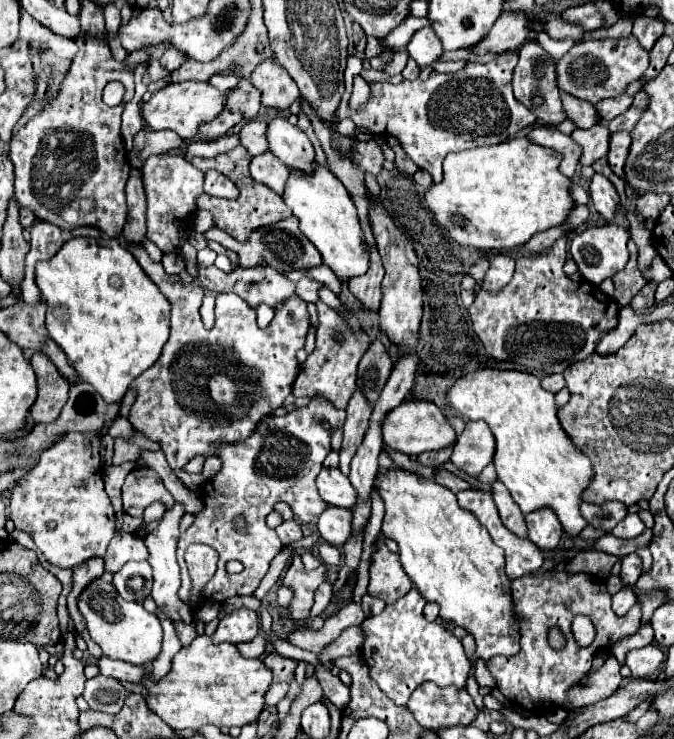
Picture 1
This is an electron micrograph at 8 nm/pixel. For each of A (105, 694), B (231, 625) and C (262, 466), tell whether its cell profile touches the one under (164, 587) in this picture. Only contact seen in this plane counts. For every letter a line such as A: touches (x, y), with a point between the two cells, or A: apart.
A: apart
B: apart
C: touches (179, 576)

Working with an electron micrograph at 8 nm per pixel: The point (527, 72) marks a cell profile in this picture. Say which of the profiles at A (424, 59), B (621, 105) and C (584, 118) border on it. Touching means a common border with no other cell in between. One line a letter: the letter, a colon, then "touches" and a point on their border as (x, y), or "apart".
A: apart
B: apart
C: touches (562, 104)

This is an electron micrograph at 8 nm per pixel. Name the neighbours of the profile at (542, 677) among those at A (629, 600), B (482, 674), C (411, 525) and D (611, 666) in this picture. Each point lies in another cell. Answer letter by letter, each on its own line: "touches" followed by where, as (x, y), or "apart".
A: touches (619, 614)
B: touches (491, 674)
C: touches (517, 625)
D: touches (569, 694)

